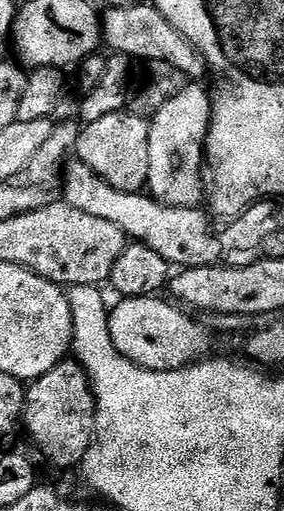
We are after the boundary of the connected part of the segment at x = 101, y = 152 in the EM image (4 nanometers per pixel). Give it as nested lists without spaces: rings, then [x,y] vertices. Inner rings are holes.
[[[125,109],[110,113],[110,117],[102,117],[99,121],[87,124],[81,130],[74,148],[75,158],[80,159],[102,181],[114,185],[114,189],[126,193],[140,193],[148,186],[148,170],[150,169],[150,129],[149,120],[132,114]]]

